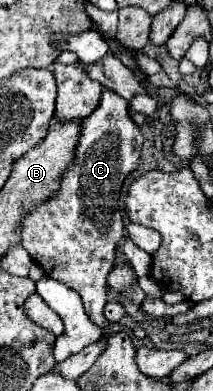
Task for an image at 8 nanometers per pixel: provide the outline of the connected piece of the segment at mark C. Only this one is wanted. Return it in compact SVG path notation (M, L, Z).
M103 89L97 111L93 111L89 119L81 121L81 137L75 149L75 161L59 175L61 189L41 205L31 207L29 215L21 221L21 245L29 251L31 259L45 271L45 277L51 277L77 291L83 299L89 319L93 319L101 329L109 325L103 315L103 307L107 303L107 277L115 265L117 243L123 237L123 217L119 211L121 185L139 167L141 145L143 135L129 117L127 101L111 89Z

